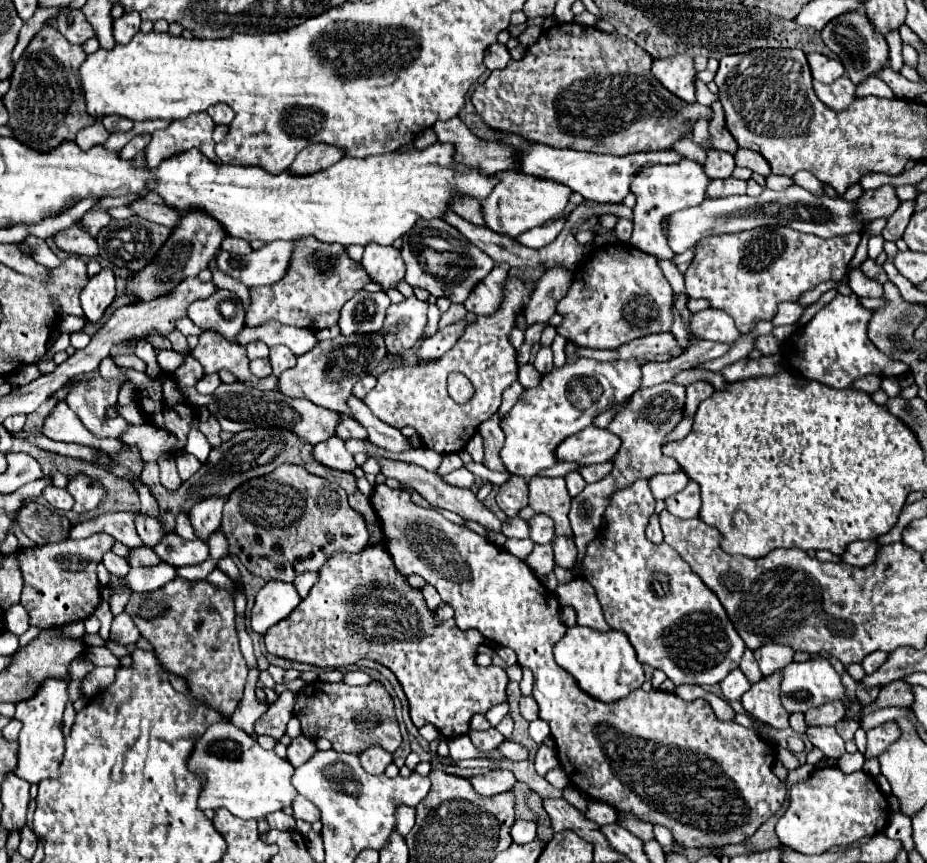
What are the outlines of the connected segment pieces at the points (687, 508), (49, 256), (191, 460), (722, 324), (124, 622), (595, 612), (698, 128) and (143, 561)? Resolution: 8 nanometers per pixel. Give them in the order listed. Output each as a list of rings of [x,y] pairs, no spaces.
[[[690,481],[684,491],[668,497],[664,503],[666,511],[670,511],[674,517],[694,519],[700,511],[700,487],[694,481]]]
[[[32,235],[26,237],[26,241],[28,241],[30,249],[32,249],[34,261],[38,261],[40,265],[44,265],[46,269],[54,269],[54,267],[60,265],[60,259],[50,251],[50,247],[46,245],[46,241],[42,241],[38,237],[32,237]]]
[[[182,451],[176,455],[176,467],[178,467],[180,479],[190,479],[200,469],[200,461],[194,455]]]
[[[704,309],[694,313],[690,317],[690,331],[696,339],[718,343],[734,343],[740,337],[732,317],[718,309]]]
[[[122,613],[112,621],[112,631],[110,631],[112,639],[120,645],[132,645],[140,639],[140,631],[134,625],[134,621],[130,619],[130,615]]]
[[[574,579],[562,587],[556,589],[560,605],[570,605],[576,609],[577,624],[582,627],[592,627],[596,631],[608,631],[610,626],[604,617],[600,603],[596,599],[596,592],[586,579]]]
[[[698,119],[696,125],[694,125],[694,131],[692,131],[692,139],[694,143],[702,145],[704,149],[714,149],[708,139],[710,139],[710,133],[708,133],[708,121],[706,119]]]
[[[138,547],[138,549],[132,549],[132,555],[128,557],[128,565],[130,567],[150,567],[150,565],[158,565],[160,559],[158,555],[150,549],[150,547]]]

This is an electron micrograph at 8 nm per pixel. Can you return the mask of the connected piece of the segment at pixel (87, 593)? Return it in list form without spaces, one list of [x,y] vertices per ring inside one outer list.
[[[100,533],[80,541],[66,539],[54,545],[18,549],[18,559],[24,575],[20,603],[30,615],[30,625],[48,629],[88,619],[100,603],[96,565],[102,561],[104,553],[112,549],[112,545],[114,537]]]

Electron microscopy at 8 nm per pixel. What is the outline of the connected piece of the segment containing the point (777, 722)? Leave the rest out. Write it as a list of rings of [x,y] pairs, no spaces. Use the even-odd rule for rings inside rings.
[[[780,671],[764,677],[762,681],[754,683],[740,699],[744,711],[748,711],[754,719],[772,725],[774,729],[786,729],[788,725],[788,711],[780,705]]]

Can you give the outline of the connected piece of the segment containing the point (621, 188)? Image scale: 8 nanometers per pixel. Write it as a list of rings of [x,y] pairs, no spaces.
[[[504,133],[504,141],[512,143],[520,151],[520,169],[528,175],[538,175],[544,179],[554,179],[558,183],[568,185],[572,191],[580,193],[588,201],[596,203],[622,203],[622,199],[630,191],[630,183],[634,175],[650,165],[656,163],[678,163],[682,157],[676,151],[652,151],[652,153],[630,153],[626,157],[614,157],[614,155],[596,155],[586,151],[574,151],[574,149],[554,149],[540,143],[530,143],[520,135]]]

